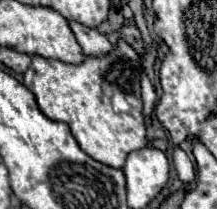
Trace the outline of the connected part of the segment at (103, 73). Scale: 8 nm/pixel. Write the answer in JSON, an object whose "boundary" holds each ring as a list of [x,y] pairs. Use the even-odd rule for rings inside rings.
{"boundary":[[[118,37],[114,51],[104,57],[86,57],[80,65],[68,65],[34,55],[32,65],[24,73],[24,85],[36,95],[38,107],[48,119],[70,125],[70,131],[84,153],[108,167],[122,169],[128,153],[148,145],[142,121],[140,73],[142,57],[122,37]],[[116,91],[126,95],[130,105],[128,113],[116,113],[112,109],[112,95]]]}

